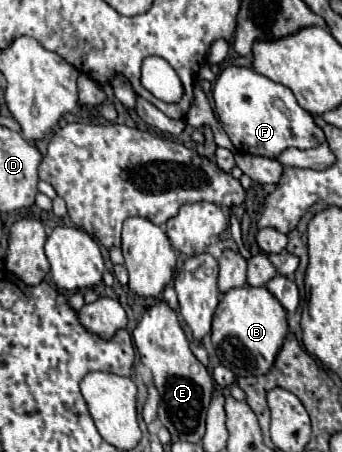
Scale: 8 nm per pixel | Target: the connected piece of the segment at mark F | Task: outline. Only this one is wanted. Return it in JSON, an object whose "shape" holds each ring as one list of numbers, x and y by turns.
{"shape":[[229,66,221,70,213,86,213,102,223,130,239,152,275,158,291,146,305,150,325,142,323,130,313,122,313,116,299,106,291,90,251,68]]}

